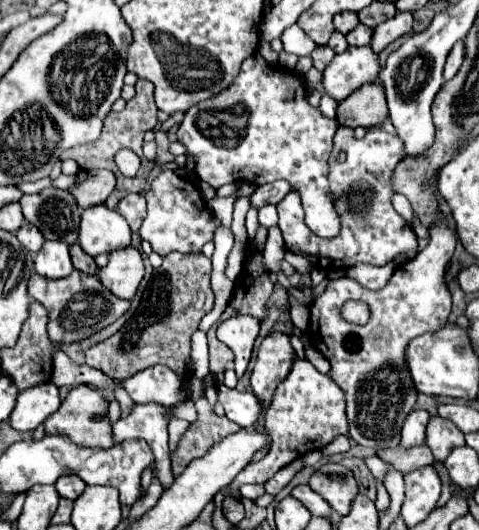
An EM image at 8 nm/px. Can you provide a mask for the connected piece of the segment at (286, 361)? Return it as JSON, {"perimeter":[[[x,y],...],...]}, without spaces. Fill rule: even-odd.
{"perimeter":[[[271,333],[269,337],[263,339],[259,345],[257,357],[255,357],[255,367],[249,379],[251,391],[263,405],[263,413],[255,423],[255,429],[263,429],[265,421],[265,407],[269,405],[269,399],[273,395],[273,389],[277,383],[281,383],[289,369],[293,365],[293,347],[289,343],[289,335],[283,333]]]}

